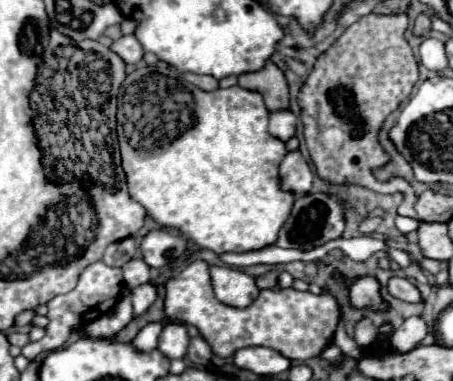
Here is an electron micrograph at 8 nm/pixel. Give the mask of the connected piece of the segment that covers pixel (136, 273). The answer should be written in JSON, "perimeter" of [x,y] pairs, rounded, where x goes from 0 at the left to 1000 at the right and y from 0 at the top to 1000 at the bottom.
{"perimeter":[[[294,680],[294,685],[280,685],[272,701],[272,732],[276,732],[276,748],[285,759],[298,759],[302,748],[316,748],[316,743],[329,743],[329,696],[316,685],[316,680]]]}

